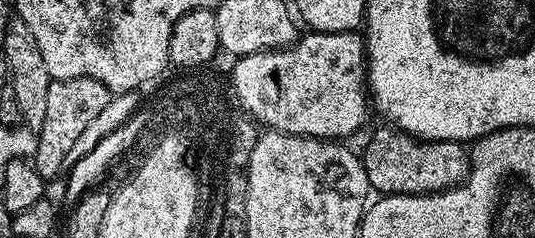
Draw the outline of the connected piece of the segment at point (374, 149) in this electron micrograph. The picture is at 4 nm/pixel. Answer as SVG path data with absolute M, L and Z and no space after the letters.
M382 126L367 140L361 151L363 169L372 189L383 196L427 196L430 192L443 192L447 188L460 187L471 171L468 149L458 140L419 140L394 126Z

